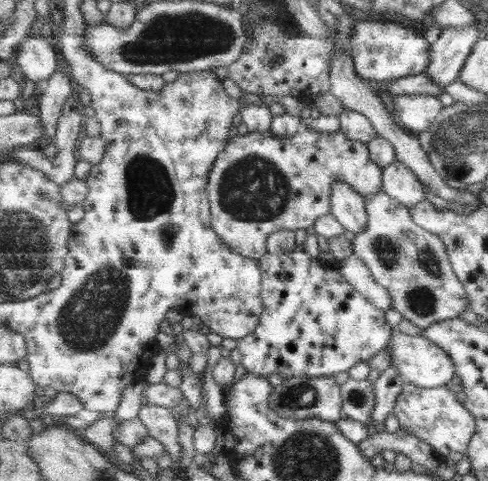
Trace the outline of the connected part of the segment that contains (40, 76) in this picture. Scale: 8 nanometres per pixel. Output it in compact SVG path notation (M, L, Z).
M27 38L14 54L17 54L17 63L25 78L36 84L51 78L61 59L57 44L49 44L47 38Z

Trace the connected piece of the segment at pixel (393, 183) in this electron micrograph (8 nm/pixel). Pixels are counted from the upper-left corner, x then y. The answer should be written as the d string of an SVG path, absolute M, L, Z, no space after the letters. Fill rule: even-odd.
M395 160L384 168L383 191L406 207L425 200L426 186L403 162Z

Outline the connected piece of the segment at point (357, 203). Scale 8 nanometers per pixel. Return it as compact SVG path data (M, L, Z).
M336 183L332 195L332 216L346 229L348 236L364 234L369 227L367 203L353 188Z

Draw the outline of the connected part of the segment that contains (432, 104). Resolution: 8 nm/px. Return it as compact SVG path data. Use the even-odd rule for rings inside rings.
M431 94L394 95L393 104L403 126L413 133L425 132L444 108L443 102Z

